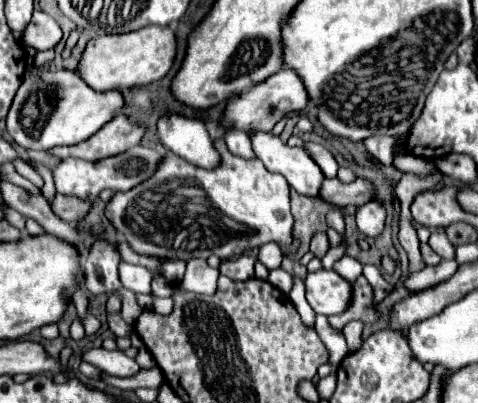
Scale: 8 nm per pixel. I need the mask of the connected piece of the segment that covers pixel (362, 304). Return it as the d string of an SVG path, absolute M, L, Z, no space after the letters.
M360 276L352 284L352 304L348 304L348 308L342 314L328 318L330 326L336 328L338 332L342 332L342 328L352 320L360 320L364 324L374 324L374 322L382 320L382 314L378 312L378 304L374 302L372 286L368 284L368 280L364 276Z

